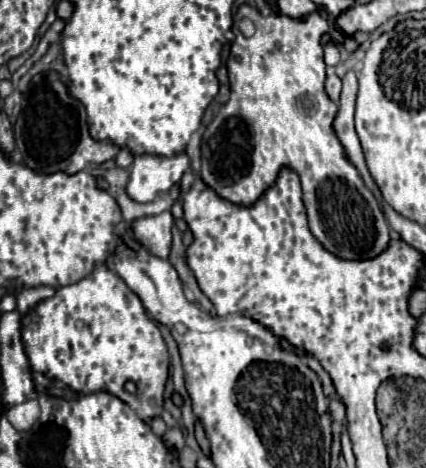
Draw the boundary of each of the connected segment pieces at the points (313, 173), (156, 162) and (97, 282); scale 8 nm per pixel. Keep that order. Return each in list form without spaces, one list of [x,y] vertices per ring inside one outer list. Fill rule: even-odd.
[[[242,5],[234,16],[232,27],[234,41],[230,57],[226,61],[230,79],[230,99],[202,135],[202,169],[200,175],[208,187],[212,187],[222,199],[238,205],[252,205],[278,177],[282,167],[290,167],[300,175],[304,205],[308,211],[308,223],[312,235],[334,255],[342,259],[370,259],[380,255],[390,241],[390,229],[384,213],[370,189],[362,183],[356,167],[344,159],[344,149],[334,135],[332,121],[338,107],[324,93],[326,65],[322,57],[320,39],[328,31],[328,21],[314,13],[314,25],[306,25],[302,19],[288,15],[262,17],[252,5]],[[248,18],[256,25],[252,37],[240,33],[239,23]]]
[[[180,153],[172,159],[162,157],[148,157],[136,155],[130,167],[130,181],[128,181],[128,195],[138,203],[154,201],[160,193],[166,193],[172,185],[176,185],[184,171],[190,169],[190,157]]]
[[[98,265],[74,285],[60,287],[54,297],[26,313],[22,339],[30,367],[48,379],[62,381],[78,393],[108,391],[128,403],[144,423],[162,413],[169,368],[166,343],[136,293],[106,265]],[[126,381],[136,383],[136,395],[124,391]]]

